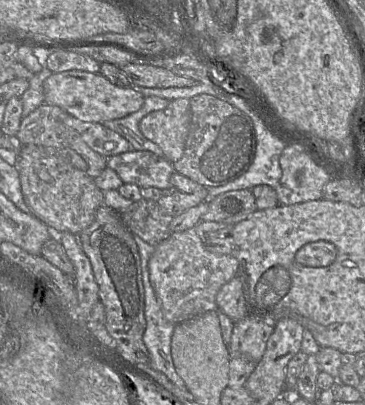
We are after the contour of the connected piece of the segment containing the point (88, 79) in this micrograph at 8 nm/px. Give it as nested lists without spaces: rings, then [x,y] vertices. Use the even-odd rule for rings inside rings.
[[[69,70],[53,73],[43,83],[44,103],[62,108],[68,114],[84,121],[103,123],[123,118],[138,111],[145,97],[135,86],[123,88],[112,84],[101,73]]]

